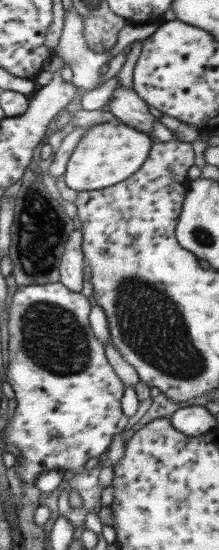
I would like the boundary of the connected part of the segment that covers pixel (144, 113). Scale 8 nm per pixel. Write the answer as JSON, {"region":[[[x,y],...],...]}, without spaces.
{"region":[[[117,84],[108,104],[120,123],[143,133],[153,133],[156,117],[134,88],[123,88],[121,84]]]}

